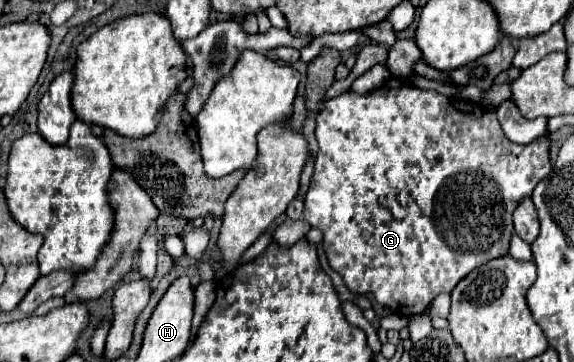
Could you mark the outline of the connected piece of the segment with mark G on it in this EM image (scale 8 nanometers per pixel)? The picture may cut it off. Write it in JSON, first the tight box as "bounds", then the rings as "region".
{"bounds":[303,79,551,317],"region":[[[387,79],[381,87],[367,95],[357,95],[353,91],[341,93],[339,97],[333,97],[325,103],[325,107],[317,115],[317,129],[315,137],[319,143],[317,159],[315,159],[315,169],[313,177],[305,195],[305,211],[303,219],[309,221],[313,227],[323,231],[323,245],[325,253],[329,259],[329,265],[343,277],[345,285],[349,291],[359,293],[359,295],[373,295],[379,305],[389,307],[397,315],[413,317],[419,313],[425,313],[425,309],[431,305],[431,301],[439,293],[451,293],[455,285],[469,275],[473,269],[479,265],[503,257],[509,253],[509,241],[513,235],[513,211],[521,203],[523,197],[531,197],[535,185],[551,171],[551,159],[549,159],[549,149],[551,149],[551,139],[549,135],[537,137],[529,145],[515,145],[507,141],[497,115],[493,111],[487,111],[479,107],[477,103],[469,101],[459,101],[445,97],[437,91],[425,91],[411,87],[411,83],[401,81],[401,79]]]}

